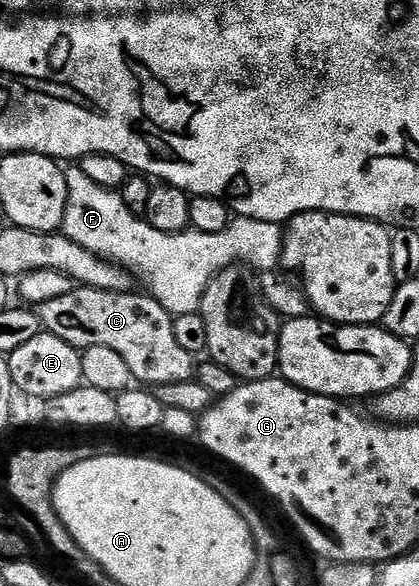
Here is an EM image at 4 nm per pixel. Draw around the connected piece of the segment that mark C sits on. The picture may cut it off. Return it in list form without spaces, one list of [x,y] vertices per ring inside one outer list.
[[[76,286],[65,297],[53,297],[53,301],[38,304],[37,314],[42,330],[69,341],[69,345],[86,349],[102,345],[104,349],[114,349],[129,365],[129,373],[136,384],[154,389],[161,385],[177,385],[178,382],[196,378],[196,356],[185,353],[185,348],[178,343],[174,318],[166,306],[163,307],[151,295],[135,295],[132,290],[125,293],[109,293],[96,287]]]

